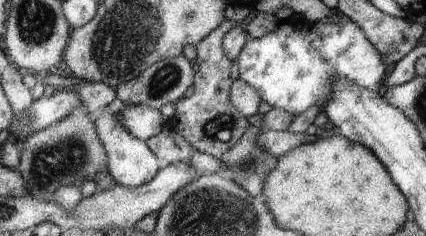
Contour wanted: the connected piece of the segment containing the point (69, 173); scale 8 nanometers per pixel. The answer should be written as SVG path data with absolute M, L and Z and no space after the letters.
M78 104L70 114L18 143L21 149L18 171L27 182L30 196L43 202L53 201L59 187L78 185L81 189L84 180L92 180L99 170L107 169L106 146L88 113L84 104Z

